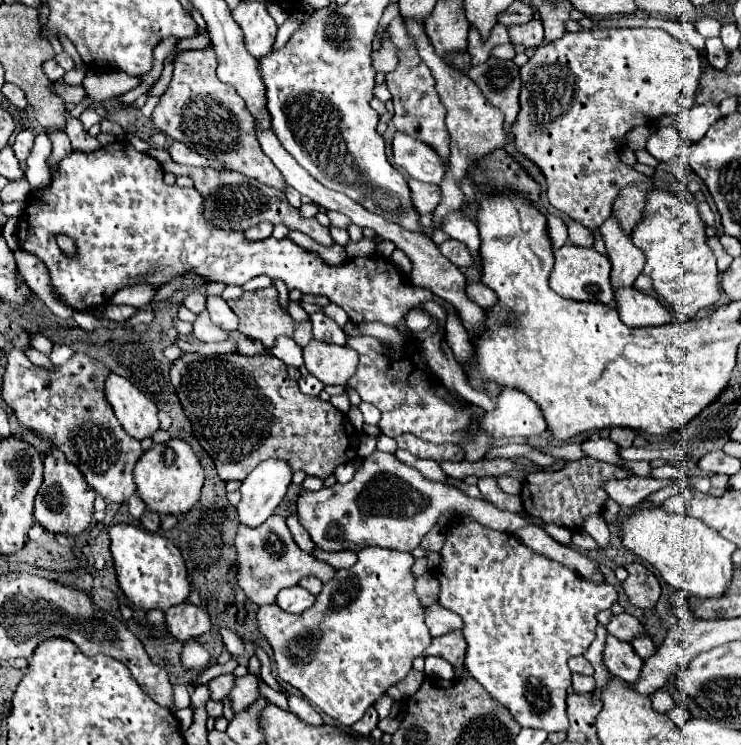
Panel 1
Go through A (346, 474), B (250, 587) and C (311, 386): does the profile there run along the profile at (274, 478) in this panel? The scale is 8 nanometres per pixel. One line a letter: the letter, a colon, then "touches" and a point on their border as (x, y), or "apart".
A: apart
B: touches (259, 525)
C: apart

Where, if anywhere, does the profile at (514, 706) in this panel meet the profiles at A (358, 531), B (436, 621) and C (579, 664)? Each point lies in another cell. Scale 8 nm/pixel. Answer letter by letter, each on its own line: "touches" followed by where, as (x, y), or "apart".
A: touches (484, 524)
B: touches (453, 612)
C: touches (570, 658)

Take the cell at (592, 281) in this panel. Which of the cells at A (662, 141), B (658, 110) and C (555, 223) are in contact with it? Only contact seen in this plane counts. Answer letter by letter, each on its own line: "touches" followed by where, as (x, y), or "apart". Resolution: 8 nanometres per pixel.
A: apart
B: touches (599, 252)
C: touches (560, 246)

